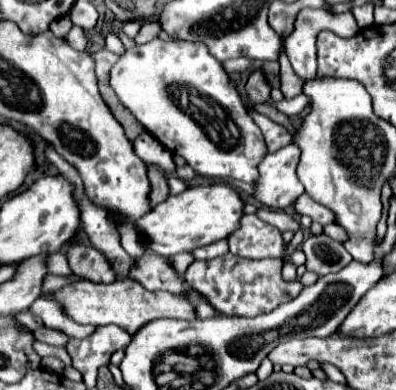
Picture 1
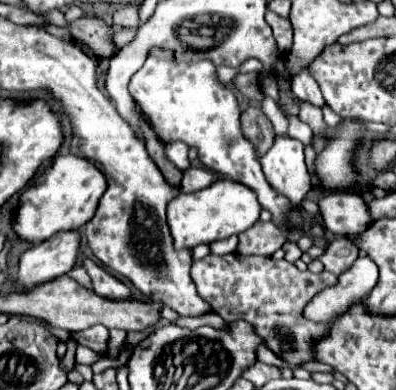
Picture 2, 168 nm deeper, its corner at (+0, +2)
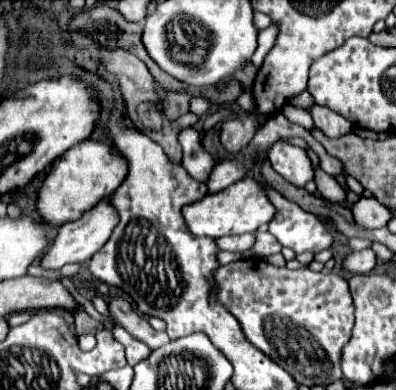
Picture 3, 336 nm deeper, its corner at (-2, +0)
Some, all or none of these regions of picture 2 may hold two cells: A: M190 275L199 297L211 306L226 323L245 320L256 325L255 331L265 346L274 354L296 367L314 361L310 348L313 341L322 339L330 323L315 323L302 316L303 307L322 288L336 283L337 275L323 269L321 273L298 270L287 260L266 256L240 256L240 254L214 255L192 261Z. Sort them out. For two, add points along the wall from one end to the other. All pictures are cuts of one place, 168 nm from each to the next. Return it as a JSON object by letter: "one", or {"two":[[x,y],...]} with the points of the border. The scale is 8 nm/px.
{"A":"one"}

